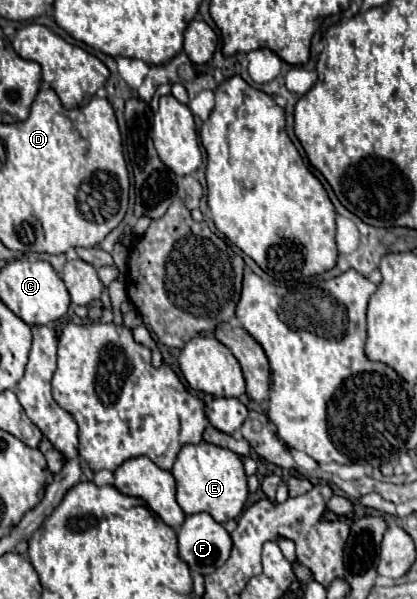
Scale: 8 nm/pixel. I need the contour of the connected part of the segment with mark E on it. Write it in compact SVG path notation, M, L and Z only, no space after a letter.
M200 442L196 446L188 444L180 450L170 472L176 478L176 502L184 514L206 512L216 522L224 524L228 520L234 520L246 504L248 486L242 460L226 448L208 442Z

